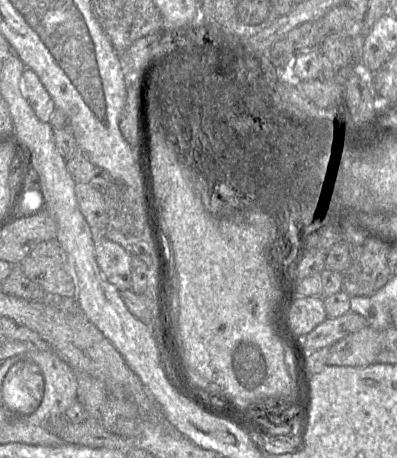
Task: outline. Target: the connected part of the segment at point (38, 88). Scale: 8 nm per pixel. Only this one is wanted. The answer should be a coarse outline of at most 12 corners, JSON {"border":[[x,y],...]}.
{"border":[[22,74],[21,92],[36,116],[49,123],[54,101],[37,74]]}

